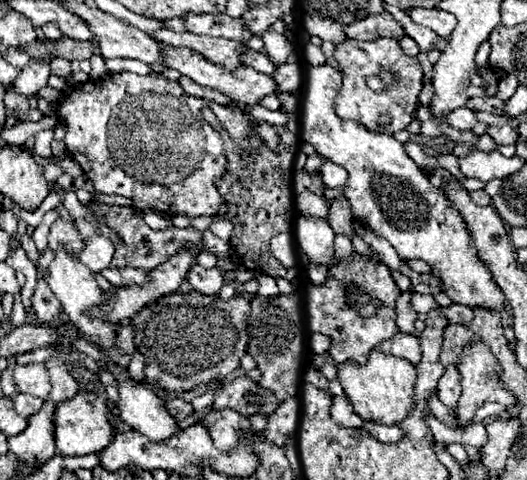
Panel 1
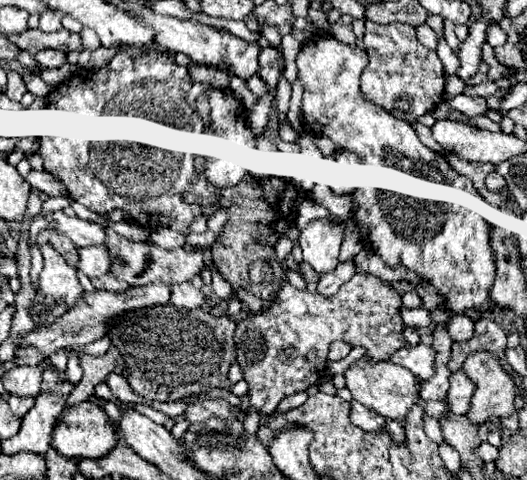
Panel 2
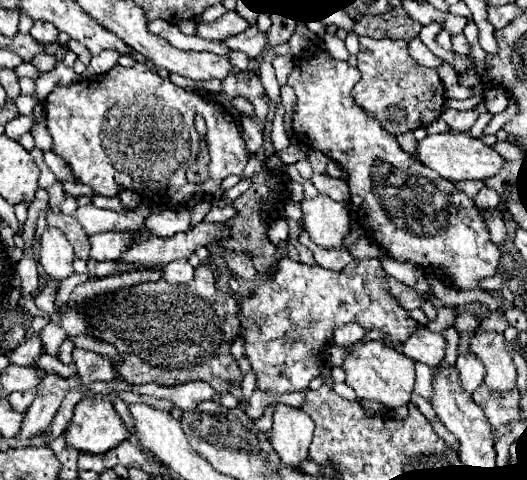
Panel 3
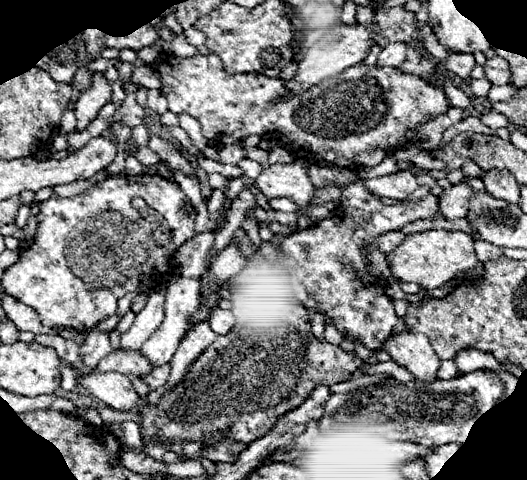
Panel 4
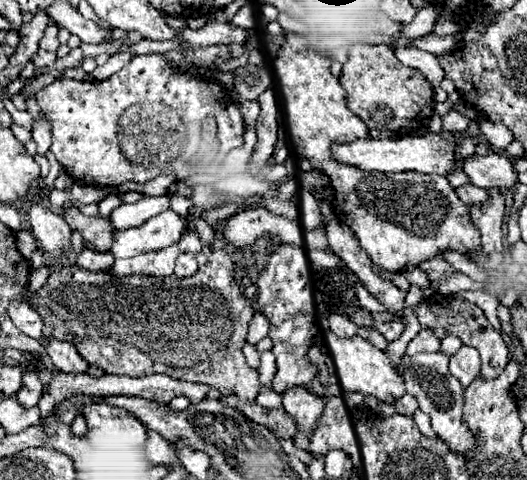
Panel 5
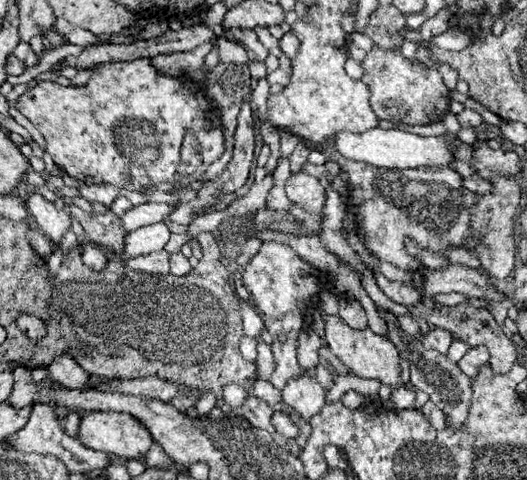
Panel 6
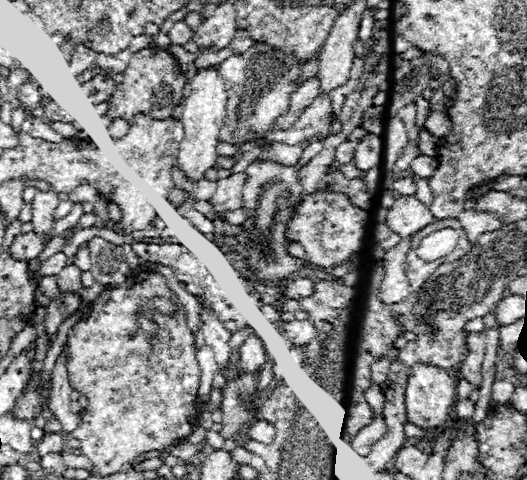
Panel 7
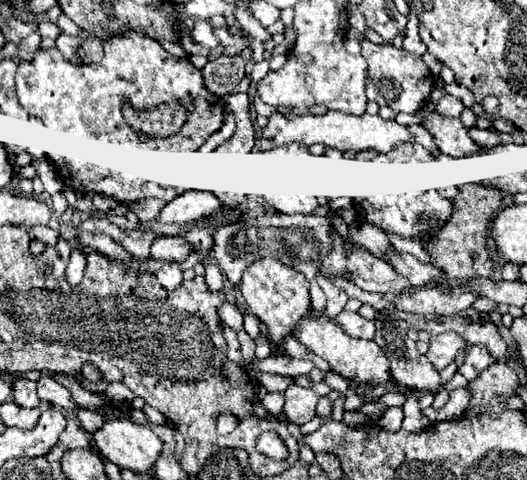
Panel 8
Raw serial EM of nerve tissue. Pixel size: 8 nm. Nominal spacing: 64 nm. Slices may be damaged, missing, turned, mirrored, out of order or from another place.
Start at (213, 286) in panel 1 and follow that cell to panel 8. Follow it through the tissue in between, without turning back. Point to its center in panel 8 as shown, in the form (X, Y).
(171, 275)

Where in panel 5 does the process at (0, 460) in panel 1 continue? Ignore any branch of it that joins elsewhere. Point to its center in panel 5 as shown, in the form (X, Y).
(36, 478)

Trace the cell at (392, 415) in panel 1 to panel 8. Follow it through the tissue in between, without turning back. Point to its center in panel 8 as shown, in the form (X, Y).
(357, 359)

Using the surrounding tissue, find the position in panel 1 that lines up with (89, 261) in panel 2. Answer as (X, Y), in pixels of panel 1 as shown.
(100, 249)

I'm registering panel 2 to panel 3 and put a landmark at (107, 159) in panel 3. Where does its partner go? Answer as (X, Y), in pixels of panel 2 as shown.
(95, 176)

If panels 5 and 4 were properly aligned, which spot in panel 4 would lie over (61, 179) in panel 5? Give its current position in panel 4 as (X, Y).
(72, 342)

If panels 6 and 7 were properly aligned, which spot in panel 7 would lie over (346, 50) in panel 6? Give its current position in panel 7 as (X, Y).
(84, 142)

